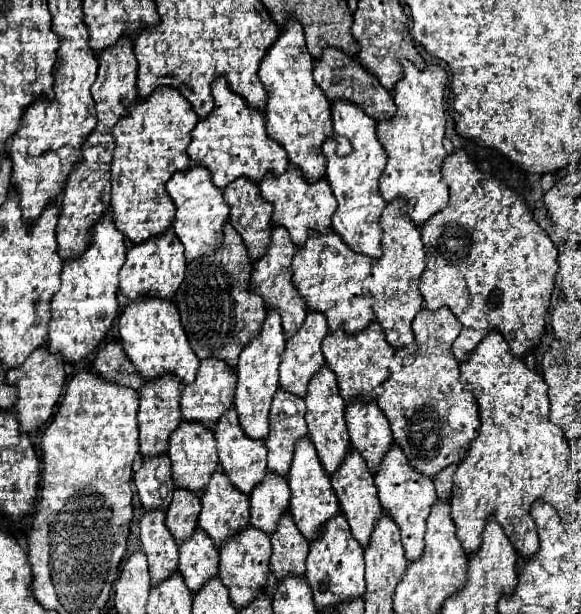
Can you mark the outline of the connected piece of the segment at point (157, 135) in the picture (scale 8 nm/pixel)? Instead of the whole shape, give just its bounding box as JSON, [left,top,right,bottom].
[111,88,199,242]

